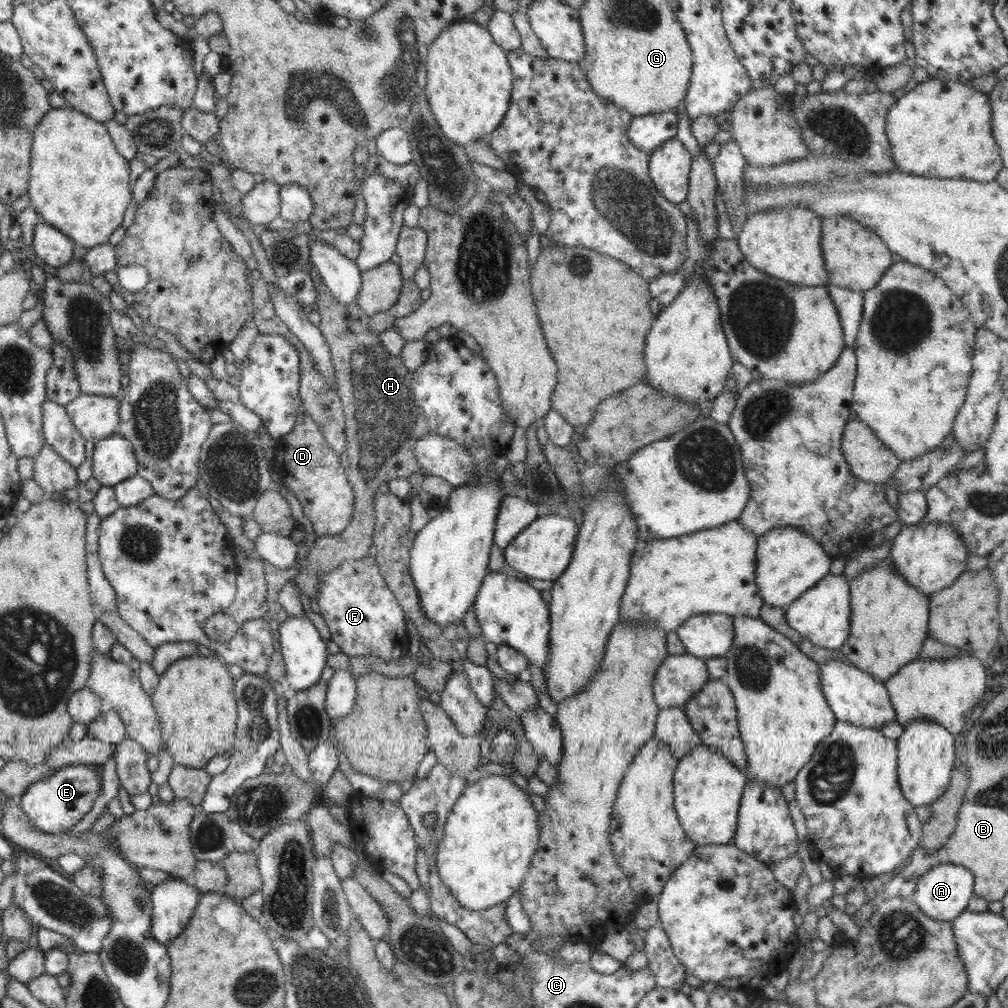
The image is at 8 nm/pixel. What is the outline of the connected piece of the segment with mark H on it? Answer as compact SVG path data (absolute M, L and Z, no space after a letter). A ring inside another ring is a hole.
M314 268L309 275L318 293L317 302L314 304L317 306L316 311L321 317L318 327L330 347L337 394L343 404L347 440L345 453L349 457L349 463L345 466L345 473L354 491L353 517L348 526L341 533L316 537L305 565L294 576L299 592L310 600L310 598L317 598L317 584L327 572L337 569L344 561L360 560L369 555L370 547L374 543L375 512L373 504L378 493L377 489L393 478L415 479L414 472L421 469L421 464L415 459L414 445L419 438L429 433L429 428L421 406L418 406L418 401L412 390L413 372L404 366L400 357L389 355L386 352L378 336L370 330L369 317L359 307L340 305Z

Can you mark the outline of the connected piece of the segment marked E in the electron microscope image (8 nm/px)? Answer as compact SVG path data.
M66 765L50 776L30 784L24 795L19 799L20 806L38 830L45 833L66 833L78 824L84 814L88 814L94 806L96 798L100 797L101 784L96 770L92 765Z

